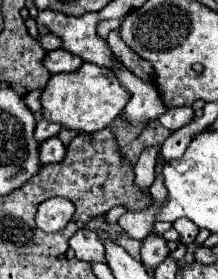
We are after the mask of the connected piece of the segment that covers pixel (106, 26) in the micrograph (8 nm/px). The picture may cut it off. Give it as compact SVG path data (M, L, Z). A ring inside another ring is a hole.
M121 19L102 20L97 26L98 35L106 39L111 31L119 29L120 24Z

